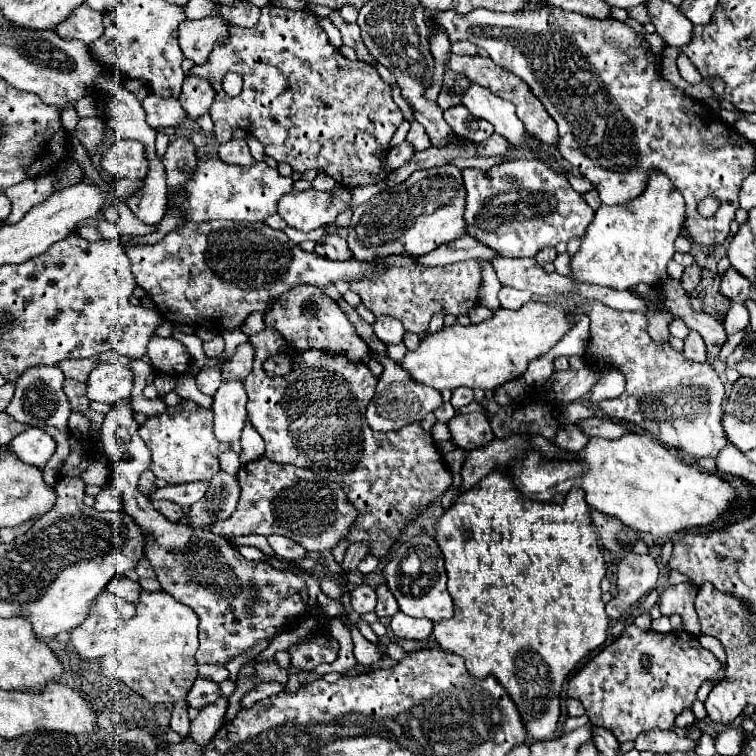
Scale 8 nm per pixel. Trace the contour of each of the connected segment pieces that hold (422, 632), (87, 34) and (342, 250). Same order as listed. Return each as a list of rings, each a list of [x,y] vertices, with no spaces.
[[[398,612],[392,616],[390,628],[398,638],[410,638],[410,640],[428,640],[432,634],[434,622],[428,618],[412,618],[404,612]]]
[[[82,4],[82,6],[74,8],[72,14],[68,18],[64,18],[56,26],[54,32],[66,40],[80,40],[84,44],[92,44],[104,32],[102,12],[92,10],[88,4]]]
[[[326,234],[318,244],[316,244],[316,254],[328,260],[352,260],[352,252],[348,250],[348,244],[344,238],[338,234]]]

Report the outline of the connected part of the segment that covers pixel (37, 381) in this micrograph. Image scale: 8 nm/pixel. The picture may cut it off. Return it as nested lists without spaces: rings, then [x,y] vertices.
[[[32,366],[28,368],[22,376],[18,376],[18,380],[14,382],[16,390],[14,396],[6,408],[6,412],[24,424],[30,426],[56,426],[58,430],[68,432],[68,418],[70,418],[70,404],[68,398],[62,390],[62,382],[64,382],[64,374],[58,366]]]

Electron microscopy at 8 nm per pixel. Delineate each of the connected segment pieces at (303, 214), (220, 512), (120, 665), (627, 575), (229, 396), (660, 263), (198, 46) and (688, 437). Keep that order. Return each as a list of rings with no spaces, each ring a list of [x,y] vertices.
[[[336,186],[334,190],[320,192],[320,190],[302,190],[302,192],[288,192],[278,202],[278,214],[286,220],[290,228],[300,232],[316,230],[324,224],[336,220],[338,214],[348,210],[352,202],[352,188]]]
[[[226,472],[214,474],[204,498],[190,506],[192,524],[206,526],[206,524],[226,520],[236,510],[238,496],[240,496],[240,486],[234,476]]]
[[[142,592],[136,606],[136,616],[122,622],[122,632],[118,634],[116,648],[108,656],[108,676],[124,682],[128,688],[132,688],[152,704],[174,704],[170,728],[186,738],[190,730],[190,706],[186,696],[198,676],[198,666],[194,660],[194,654],[198,650],[198,618],[188,606],[180,604],[166,592]]]
[[[628,552],[622,560],[620,560],[620,564],[618,564],[618,580],[616,580],[616,584],[618,584],[618,592],[616,592],[616,596],[606,604],[606,614],[608,614],[608,618],[612,618],[612,620],[620,620],[620,618],[624,618],[628,612],[630,612],[630,606],[634,606],[638,600],[642,600],[650,590],[654,590],[654,586],[656,586],[656,582],[658,582],[658,566],[656,566],[656,560],[650,556],[650,554],[644,554],[644,556],[640,556],[640,554],[634,554],[634,552]]]
[[[222,382],[220,390],[214,396],[212,412],[216,438],[239,454],[242,450],[240,436],[246,424],[246,394],[242,382]]]
[[[652,172],[648,188],[640,198],[624,206],[606,206],[602,204],[594,220],[590,222],[580,250],[570,260],[570,274],[574,282],[590,286],[608,286],[608,288],[634,288],[638,284],[656,286],[668,278],[666,264],[674,256],[674,240],[682,230],[684,218],[684,198],[672,186],[672,182],[660,174]]]
[[[218,14],[216,16],[206,16],[202,20],[194,20],[194,22],[192,20],[184,20],[178,26],[178,42],[180,42],[180,48],[184,52],[184,58],[190,58],[194,64],[206,64],[210,52],[214,50],[214,46],[216,44],[224,44],[228,38],[230,38],[228,20],[218,16]]]
[[[584,300],[580,312],[592,320],[584,362],[598,372],[618,370],[626,378],[626,390],[618,398],[600,400],[598,408],[612,420],[638,426],[668,448],[680,448],[694,458],[716,458],[728,438],[722,426],[724,384],[712,364],[690,362],[670,342],[652,340],[646,314],[616,312],[596,300]]]

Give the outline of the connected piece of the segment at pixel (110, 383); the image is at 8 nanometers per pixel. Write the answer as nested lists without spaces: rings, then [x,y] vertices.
[[[102,364],[94,368],[86,382],[86,396],[92,402],[114,404],[124,396],[130,396],[132,372],[122,364]]]

